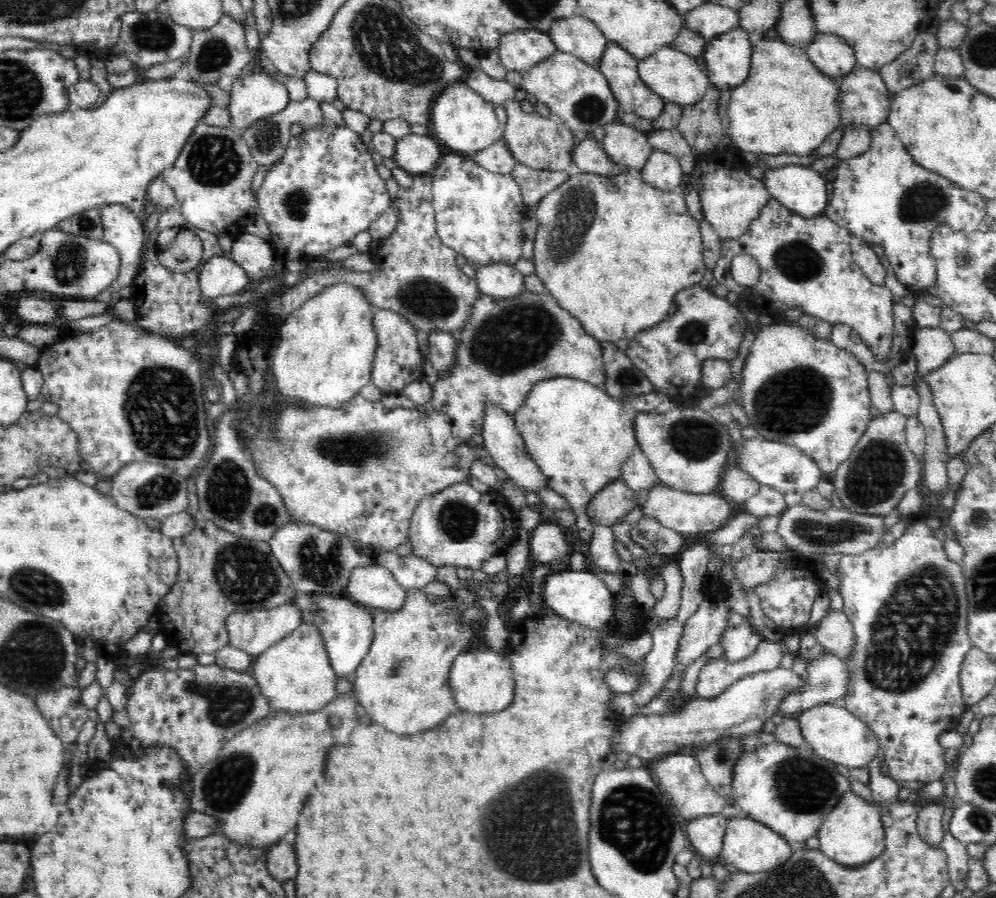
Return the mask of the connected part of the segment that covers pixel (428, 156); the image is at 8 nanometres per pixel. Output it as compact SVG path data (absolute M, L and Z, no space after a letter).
M410 133L397 140L393 161L412 176L429 174L441 160L441 146L434 136Z

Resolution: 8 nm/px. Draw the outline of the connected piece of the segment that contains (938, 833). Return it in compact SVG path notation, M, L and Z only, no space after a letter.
M928 802L920 807L918 818L916 818L916 829L922 841L940 847L944 838L942 829L942 818L944 818L944 806L942 804Z

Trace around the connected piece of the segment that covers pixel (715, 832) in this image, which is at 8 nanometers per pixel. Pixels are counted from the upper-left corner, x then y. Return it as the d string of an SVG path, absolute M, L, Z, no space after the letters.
M720 814L703 816L686 822L684 825L686 836L699 857L710 862L719 858L727 822L728 818Z

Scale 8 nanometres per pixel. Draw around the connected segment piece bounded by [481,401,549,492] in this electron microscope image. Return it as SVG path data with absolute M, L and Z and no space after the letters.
M484 401L481 434L485 449L494 460L494 466L502 477L510 478L516 485L525 490L530 490L530 492L549 490L545 486L545 480L543 480L540 470L537 470L536 463L527 456L521 436L517 434L514 419L507 413L506 409L500 408L498 404L492 403L492 401Z

